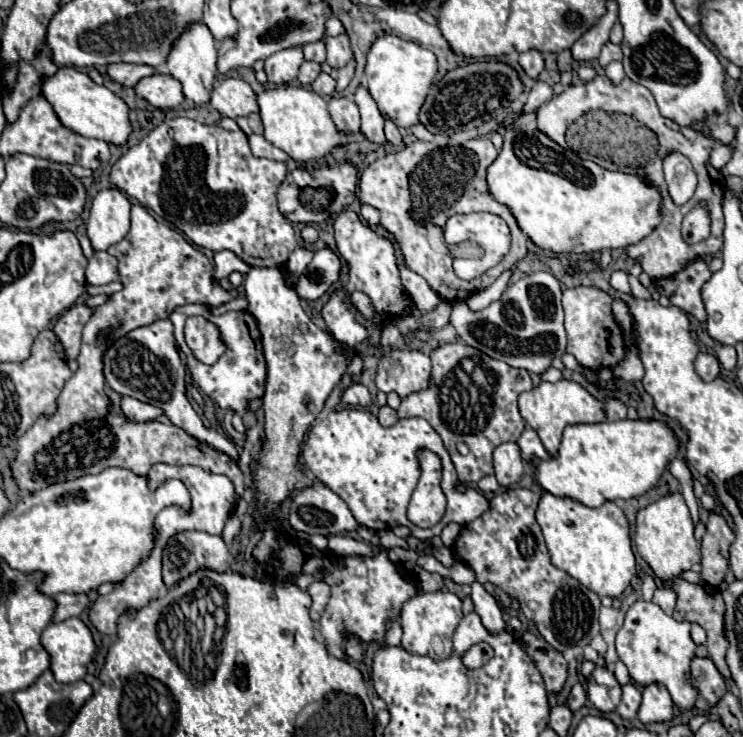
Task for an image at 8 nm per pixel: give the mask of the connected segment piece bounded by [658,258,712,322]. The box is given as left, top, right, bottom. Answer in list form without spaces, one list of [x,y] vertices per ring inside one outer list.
[[[696,258],[684,270],[680,270],[680,274],[658,280],[658,288],[662,290],[662,294],[666,294],[671,305],[678,306],[686,314],[692,314],[700,322],[706,322],[707,313],[700,298],[700,290],[710,276],[712,272],[708,270],[706,262],[702,258]]]

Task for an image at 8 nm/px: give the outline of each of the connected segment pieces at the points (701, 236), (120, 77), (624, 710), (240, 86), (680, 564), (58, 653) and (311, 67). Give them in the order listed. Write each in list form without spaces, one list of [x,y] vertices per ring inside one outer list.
[[[698,202],[686,216],[682,222],[682,238],[688,244],[696,244],[702,242],[710,236],[710,212],[706,202]]]
[[[120,62],[120,64],[110,64],[108,74],[112,80],[116,80],[122,86],[136,86],[142,78],[158,74],[158,70],[154,66],[146,66],[146,64],[124,64],[124,62]]]
[[[630,682],[630,684],[622,686],[622,700],[620,700],[616,712],[622,718],[628,718],[628,720],[636,718],[636,712],[640,708],[640,698],[642,698],[642,692],[640,692],[640,688],[636,684]]]
[[[242,78],[220,80],[214,86],[208,104],[226,118],[238,118],[238,116],[248,116],[252,112],[258,112],[256,94]]]
[[[682,492],[668,494],[638,512],[634,542],[640,556],[650,564],[654,574],[664,582],[668,582],[670,578],[678,576],[682,570],[688,570],[700,562],[700,550],[694,538],[694,522]]]
[[[80,618],[50,624],[42,632],[42,646],[50,654],[50,670],[56,682],[78,682],[86,674],[86,664],[94,656],[94,640]]]
[[[306,60],[306,62],[300,66],[298,80],[300,80],[304,86],[310,86],[318,74],[320,74],[320,64],[314,62],[314,60]]]

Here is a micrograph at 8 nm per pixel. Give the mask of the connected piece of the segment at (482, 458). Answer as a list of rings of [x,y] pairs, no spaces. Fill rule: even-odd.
[[[462,342],[444,344],[432,350],[430,358],[430,386],[406,396],[398,408],[398,418],[420,416],[428,420],[444,440],[458,478],[462,482],[478,482],[482,476],[492,474],[492,450],[502,442],[516,442],[526,426],[518,412],[516,398],[520,392],[532,390],[530,374],[500,360],[488,358]],[[458,444],[466,444],[468,454],[460,454]]]

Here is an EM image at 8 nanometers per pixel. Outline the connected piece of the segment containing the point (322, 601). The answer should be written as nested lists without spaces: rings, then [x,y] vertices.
[[[312,582],[308,586],[308,592],[312,596],[312,608],[310,608],[310,616],[312,620],[320,620],[320,616],[324,614],[324,608],[330,600],[330,586],[326,582]]]

